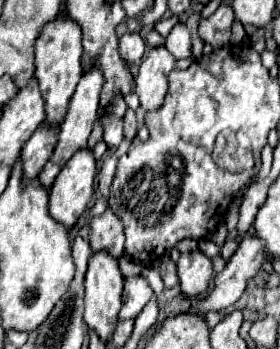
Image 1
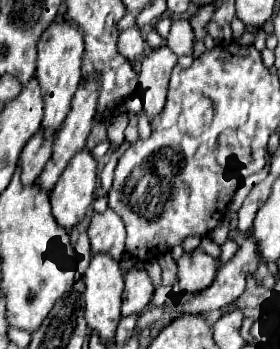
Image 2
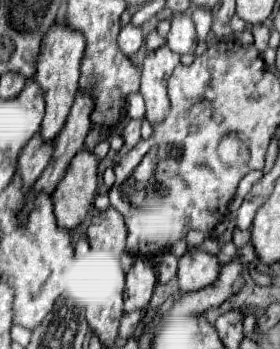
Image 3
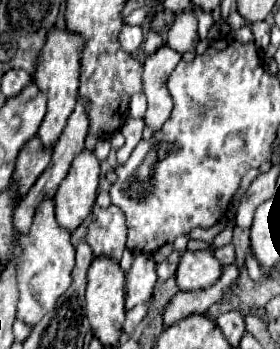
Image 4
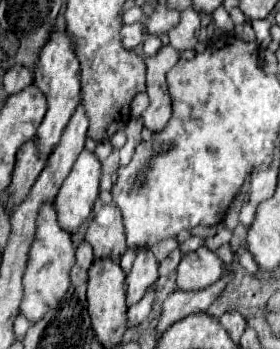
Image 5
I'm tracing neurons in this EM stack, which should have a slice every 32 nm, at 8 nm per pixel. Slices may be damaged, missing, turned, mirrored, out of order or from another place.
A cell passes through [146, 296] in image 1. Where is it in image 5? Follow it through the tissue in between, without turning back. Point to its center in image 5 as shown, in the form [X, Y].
[144, 274]

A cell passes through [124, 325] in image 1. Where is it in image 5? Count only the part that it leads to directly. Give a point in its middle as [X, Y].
[140, 312]

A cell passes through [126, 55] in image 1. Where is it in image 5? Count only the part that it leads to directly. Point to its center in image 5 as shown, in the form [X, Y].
[132, 36]

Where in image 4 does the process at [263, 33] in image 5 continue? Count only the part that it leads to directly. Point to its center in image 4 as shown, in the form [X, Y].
[261, 31]

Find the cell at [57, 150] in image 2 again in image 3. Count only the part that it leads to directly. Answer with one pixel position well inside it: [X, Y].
[72, 141]

